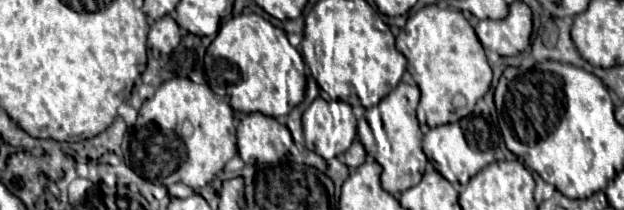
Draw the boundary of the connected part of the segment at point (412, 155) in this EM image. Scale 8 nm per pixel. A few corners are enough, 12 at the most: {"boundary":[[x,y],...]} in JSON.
{"boundary":[[400,82],[367,109],[376,144],[392,152],[381,186],[416,186],[428,159],[416,120],[420,90]]}

